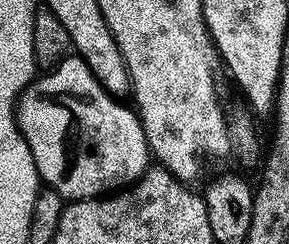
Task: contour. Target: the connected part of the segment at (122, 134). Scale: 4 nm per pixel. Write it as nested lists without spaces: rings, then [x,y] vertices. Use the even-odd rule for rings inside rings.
[[[76,55],[38,76],[18,96],[17,128],[35,159],[38,178],[66,202],[120,191],[150,168],[141,119],[121,101],[103,88],[91,67]]]

